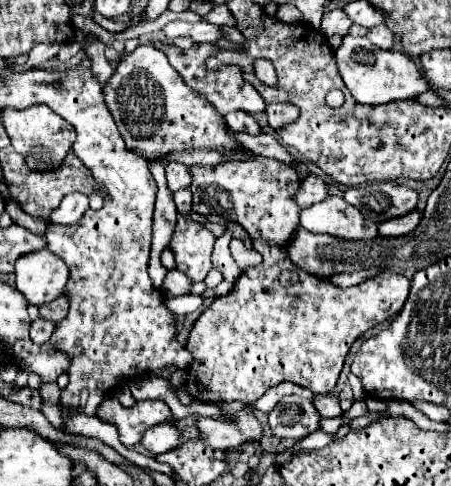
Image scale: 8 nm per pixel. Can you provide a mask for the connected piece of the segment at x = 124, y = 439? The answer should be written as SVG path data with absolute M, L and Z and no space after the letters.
M113 393L105 397L97 417L117 427L119 441L125 447L137 445L145 429L151 429L157 423L173 421L173 413L163 401L137 401L133 407L121 407Z

